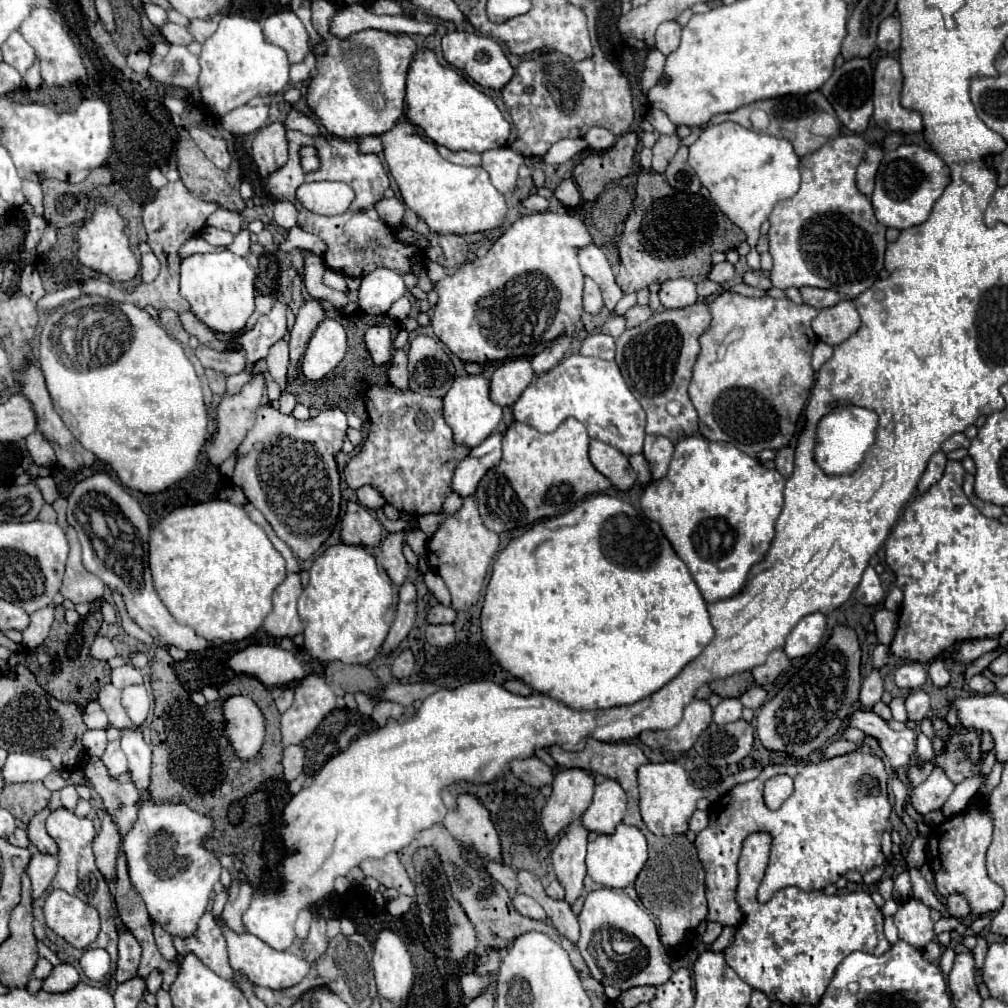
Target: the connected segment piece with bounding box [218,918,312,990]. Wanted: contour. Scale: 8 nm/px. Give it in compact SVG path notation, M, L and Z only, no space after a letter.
M218 918L218 924L222 926L222 934L224 934L226 944L228 944L228 960L230 960L232 970L246 974L248 980L256 986L282 990L282 988L298 984L312 968L310 962L304 960L302 956L296 956L292 952L278 952L278 950L270 948L266 942L262 942L260 938L256 938L248 932L234 932L228 926L224 926L224 922L220 918Z

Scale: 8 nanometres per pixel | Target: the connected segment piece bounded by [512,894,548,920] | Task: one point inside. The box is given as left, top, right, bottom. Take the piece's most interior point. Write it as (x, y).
(526, 906)

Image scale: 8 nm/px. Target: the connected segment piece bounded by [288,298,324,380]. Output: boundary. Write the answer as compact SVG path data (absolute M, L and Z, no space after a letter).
M306 300L296 316L296 324L292 328L290 338L290 368L288 368L288 380L296 376L296 366L306 350L306 344L312 336L312 332L318 328L318 324L324 320L324 308L318 300Z

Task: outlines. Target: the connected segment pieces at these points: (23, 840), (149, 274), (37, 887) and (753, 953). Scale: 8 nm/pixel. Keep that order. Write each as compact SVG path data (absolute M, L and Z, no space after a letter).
M16 828L6 840L8 840L12 846L20 846L20 848L28 848L28 846L30 846L28 834L26 834L26 830L22 830L22 828Z
M154 252L150 254L144 254L142 260L140 260L140 276L144 282L152 282L160 272L160 262L158 258L154 256Z
M38 850L32 852L30 864L28 864L28 876L32 882L32 898L40 898L42 892L50 886L52 878L56 876L58 868L58 858L50 854L42 854Z
M764 830L752 832L744 840L742 854L738 860L738 888L736 888L736 902L742 912L742 922L736 928L734 942L724 948L724 960L748 986L764 992L770 1000L778 1000L784 1006L800 1006L800 1004L816 1006L824 996L830 980L834 978L838 964L850 952L860 950L880 956L890 948L882 932L882 912L876 908L868 892L848 892L848 894L828 896L822 890L804 892L796 886L782 888L772 896L772 900L768 900L766 904L758 904L756 892L768 868L770 846L772 846L772 834Z

